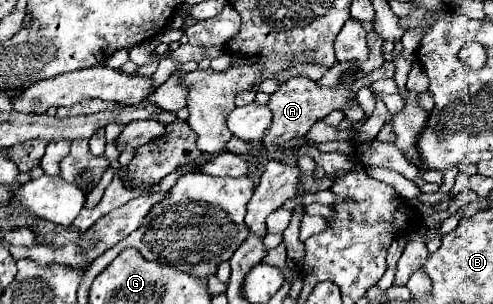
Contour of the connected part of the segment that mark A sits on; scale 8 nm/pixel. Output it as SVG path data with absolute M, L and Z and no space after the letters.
M385 61L379 69L369 73L368 76L364 76L360 82L354 82L348 88L344 88L342 84L338 84L338 86L318 86L314 80L310 80L306 76L296 76L296 78L290 78L286 82L280 82L278 90L274 94L270 94L268 108L272 110L272 124L270 124L270 128L268 128L266 136L264 136L264 144L266 146L270 146L270 144L284 144L290 138L304 136L314 122L322 120L324 116L328 116L334 110L342 110L345 118L351 122L360 122L364 116L364 111L360 105L358 106L357 102L352 101L350 92L358 90L360 86L366 86L366 84L369 86L380 79L393 78L395 72L394 62Z

